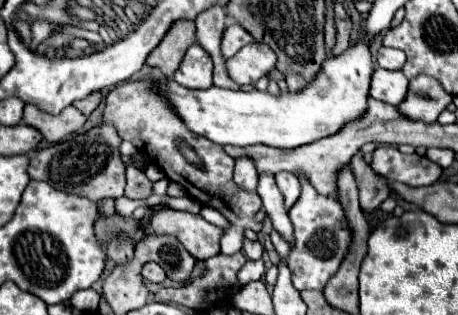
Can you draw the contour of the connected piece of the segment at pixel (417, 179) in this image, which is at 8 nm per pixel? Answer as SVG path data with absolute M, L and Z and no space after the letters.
M382 144L374 150L372 170L388 180L396 180L408 186L430 186L440 178L442 168L430 162L426 156L404 156L396 146Z

